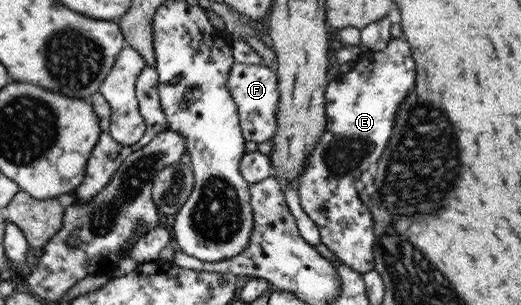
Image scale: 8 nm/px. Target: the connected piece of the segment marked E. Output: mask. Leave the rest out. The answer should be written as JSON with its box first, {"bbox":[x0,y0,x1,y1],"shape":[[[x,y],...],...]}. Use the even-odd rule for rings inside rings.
{"bbox":[298,38,415,275],"shape":[[[392,38],[387,48],[383,51],[379,51],[379,54],[361,54],[361,60],[357,66],[353,66],[353,70],[350,70],[348,73],[343,74],[343,78],[339,80],[337,77],[328,81],[327,88],[325,89],[325,100],[326,100],[326,127],[325,132],[321,135],[321,138],[318,140],[318,143],[315,145],[313,152],[308,154],[308,157],[305,159],[304,165],[302,166],[302,171],[298,176],[298,193],[300,198],[300,205],[302,209],[307,213],[307,216],[311,217],[311,220],[315,223],[315,226],[319,229],[321,243],[335,254],[335,256],[341,260],[345,265],[349,266],[353,271],[359,272],[361,275],[369,271],[373,271],[373,243],[374,243],[374,220],[372,219],[372,214],[370,210],[363,205],[359,197],[359,181],[361,174],[365,172],[369,166],[375,165],[379,160],[379,157],[382,155],[384,148],[387,146],[387,141],[390,139],[391,133],[394,129],[394,122],[397,111],[399,110],[399,105],[403,104],[404,100],[408,97],[410,90],[415,86],[415,61],[412,55],[411,47],[406,42],[405,38]]]}

